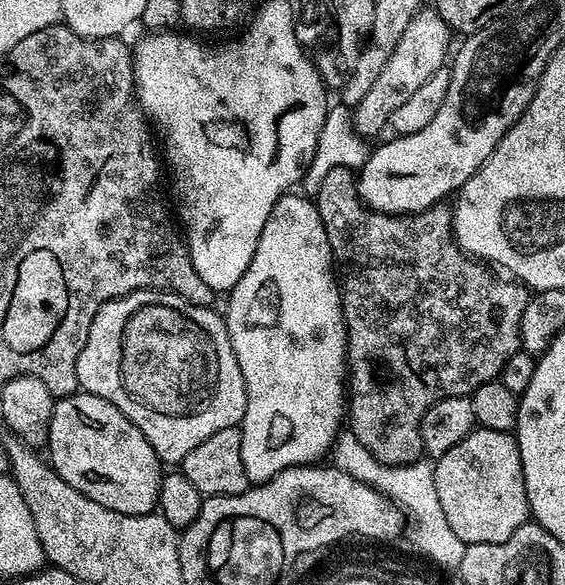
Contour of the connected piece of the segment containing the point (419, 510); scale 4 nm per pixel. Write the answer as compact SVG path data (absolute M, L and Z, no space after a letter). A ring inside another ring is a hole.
M336 442L331 448L331 463L343 473L363 481L368 486L384 488L389 494L394 495L394 498L401 500L401 503L409 507L409 511L413 513L413 539L416 539L416 542L425 548L425 551L439 560L439 568L460 568L467 545L452 531L451 525L447 525L447 516L443 514L443 505L439 505L439 493L435 493L435 477L430 464L425 464L425 461L380 463L362 443L359 444L359 449L343 451Z

